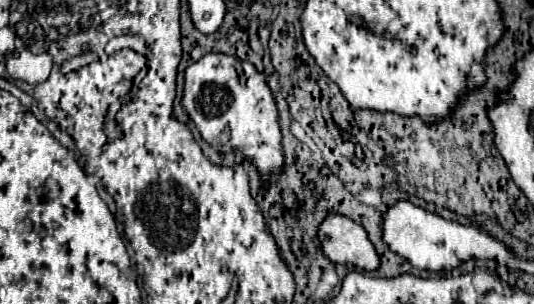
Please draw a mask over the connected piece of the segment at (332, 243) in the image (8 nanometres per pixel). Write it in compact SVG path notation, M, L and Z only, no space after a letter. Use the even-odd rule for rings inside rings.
M331 214L331 218L325 218L319 240L325 256L335 264L349 264L367 272L381 264L365 228L347 216Z

